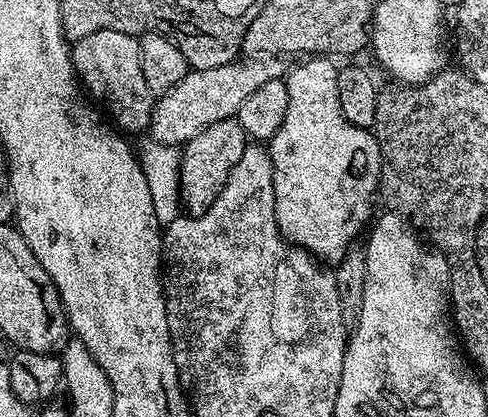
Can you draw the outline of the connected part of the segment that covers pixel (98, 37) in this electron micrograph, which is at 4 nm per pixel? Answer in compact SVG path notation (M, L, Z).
M109 29L94 31L75 42L70 52L77 78L87 96L98 103L99 108L114 122L117 130L131 135L140 133L143 129L145 132L151 126L154 94L150 87L146 87L146 79L142 75L140 42L133 34Z

